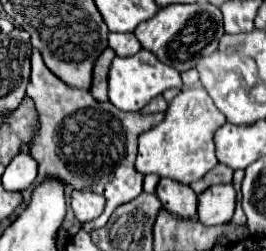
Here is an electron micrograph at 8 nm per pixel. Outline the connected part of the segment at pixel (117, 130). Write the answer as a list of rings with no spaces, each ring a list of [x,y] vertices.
[[[37,49],[31,53],[31,81],[26,95],[37,105],[37,129],[31,135],[29,151],[39,163],[39,179],[55,177],[69,189],[85,189],[103,195],[107,199],[103,215],[84,223],[82,228],[89,232],[95,227],[103,227],[115,207],[141,195],[143,175],[135,169],[137,137],[159,125],[163,113],[123,113],[109,101],[93,99],[85,89],[65,85],[45,67]]]

